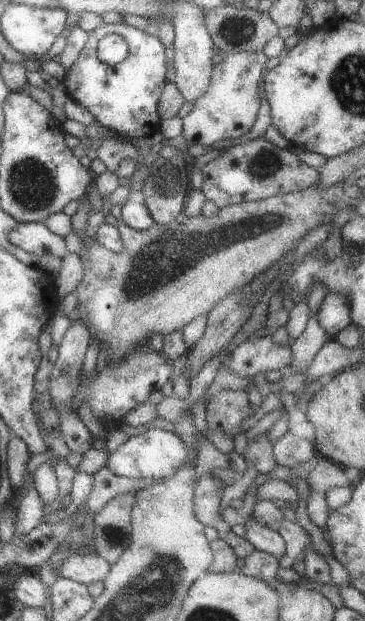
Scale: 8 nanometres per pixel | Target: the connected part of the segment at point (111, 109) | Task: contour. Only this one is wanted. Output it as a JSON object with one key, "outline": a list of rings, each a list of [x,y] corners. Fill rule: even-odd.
{"outline":[[[104,22],[98,28],[89,32],[85,47],[81,49],[81,53],[77,56],[75,63],[71,65],[62,80],[65,83],[66,93],[68,97],[79,103],[83,109],[87,109],[96,121],[103,127],[111,129],[116,138],[126,140],[127,142],[135,141],[137,137],[146,137],[159,131],[160,117],[158,113],[159,100],[168,80],[165,78],[167,71],[167,58],[165,58],[166,47],[159,41],[158,37],[154,37],[143,30],[135,28],[123,23],[108,24]],[[109,34],[121,35],[127,41],[127,57],[115,65],[107,65],[103,61],[99,61],[97,57],[97,46],[103,37]]]}

